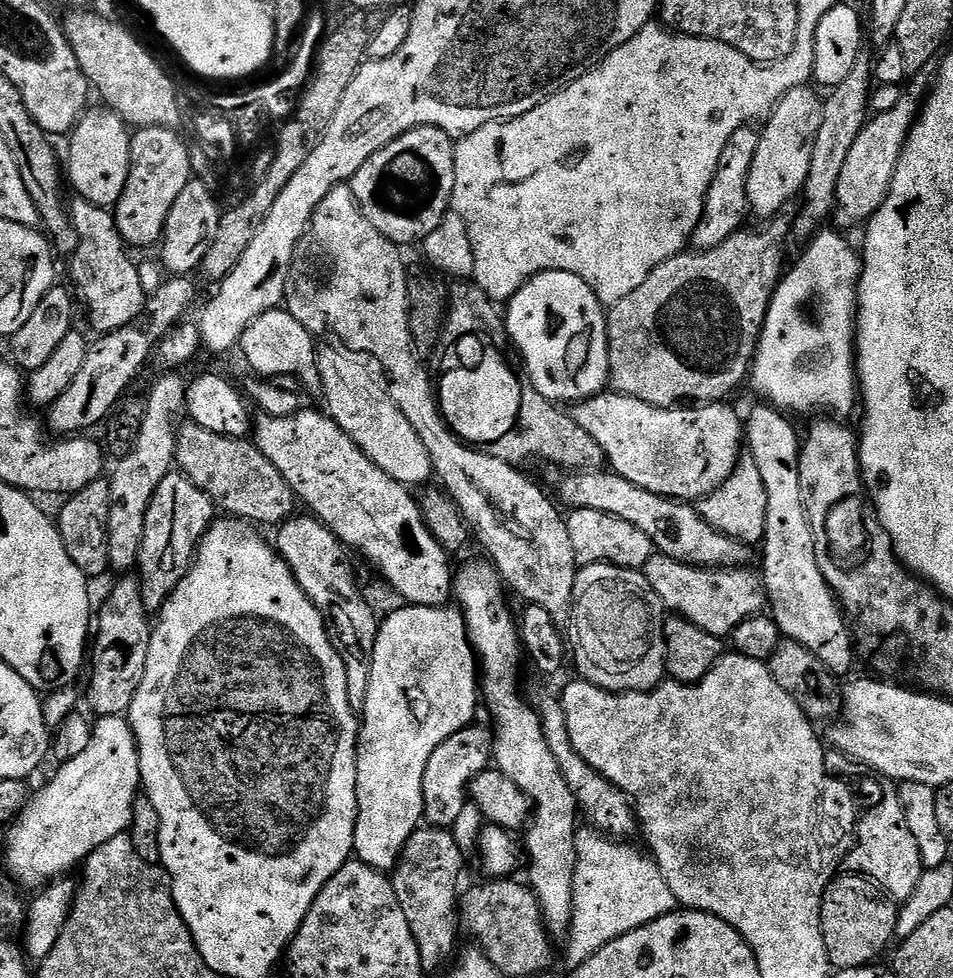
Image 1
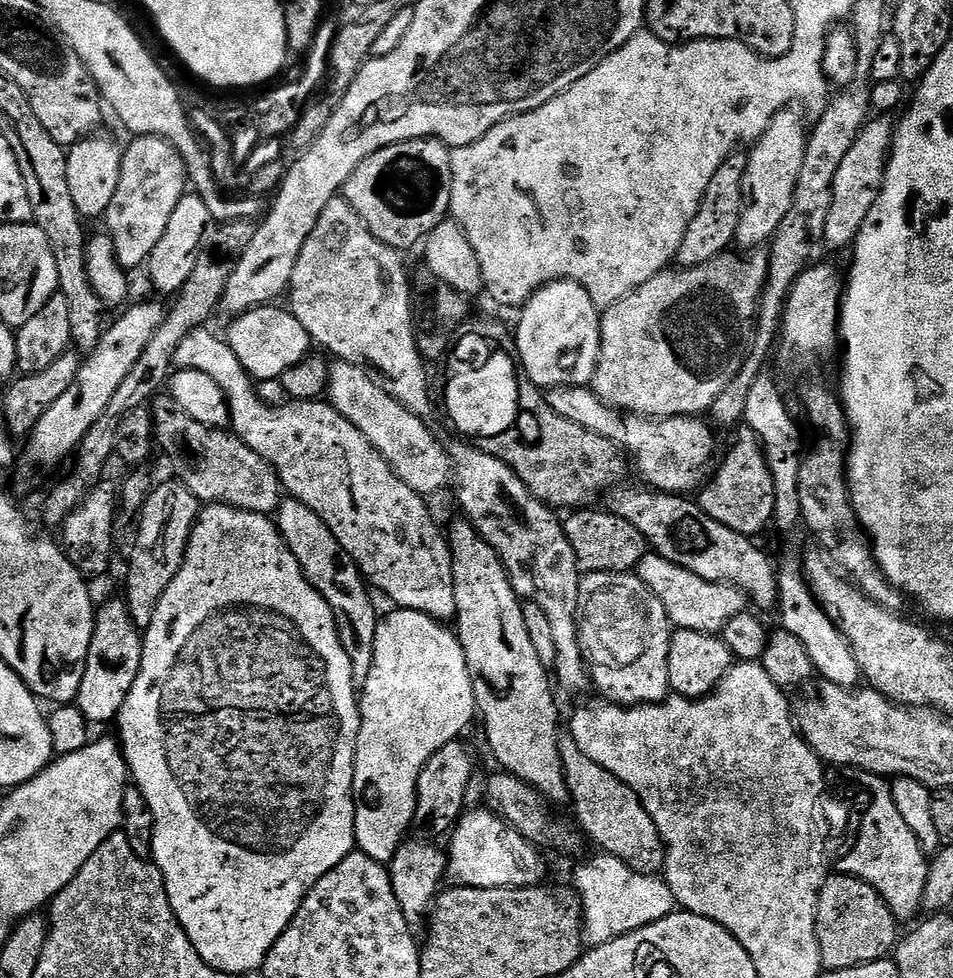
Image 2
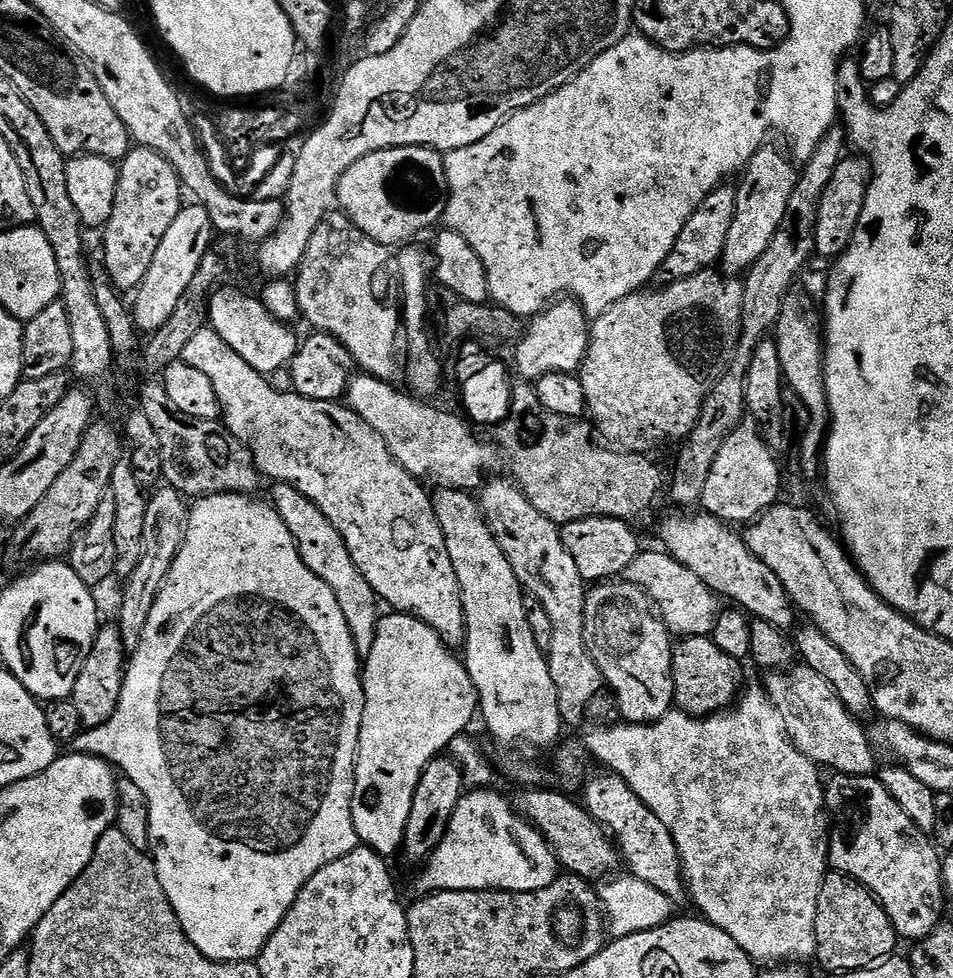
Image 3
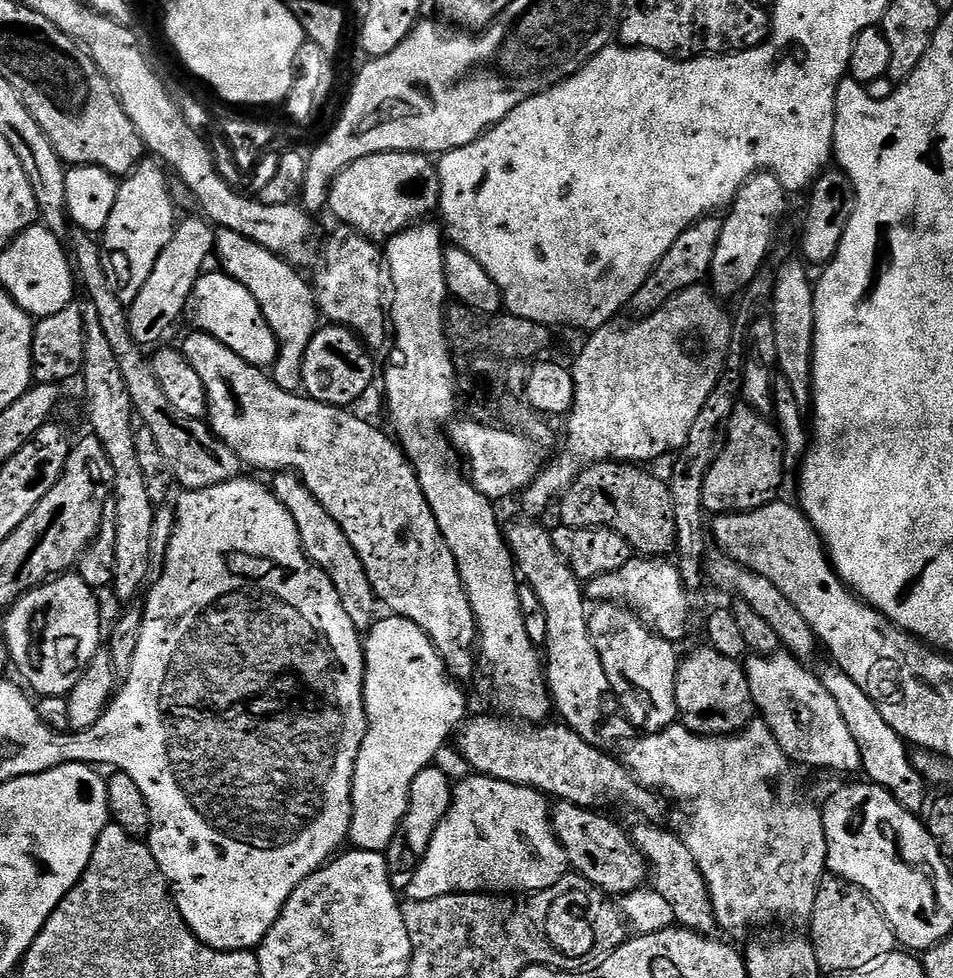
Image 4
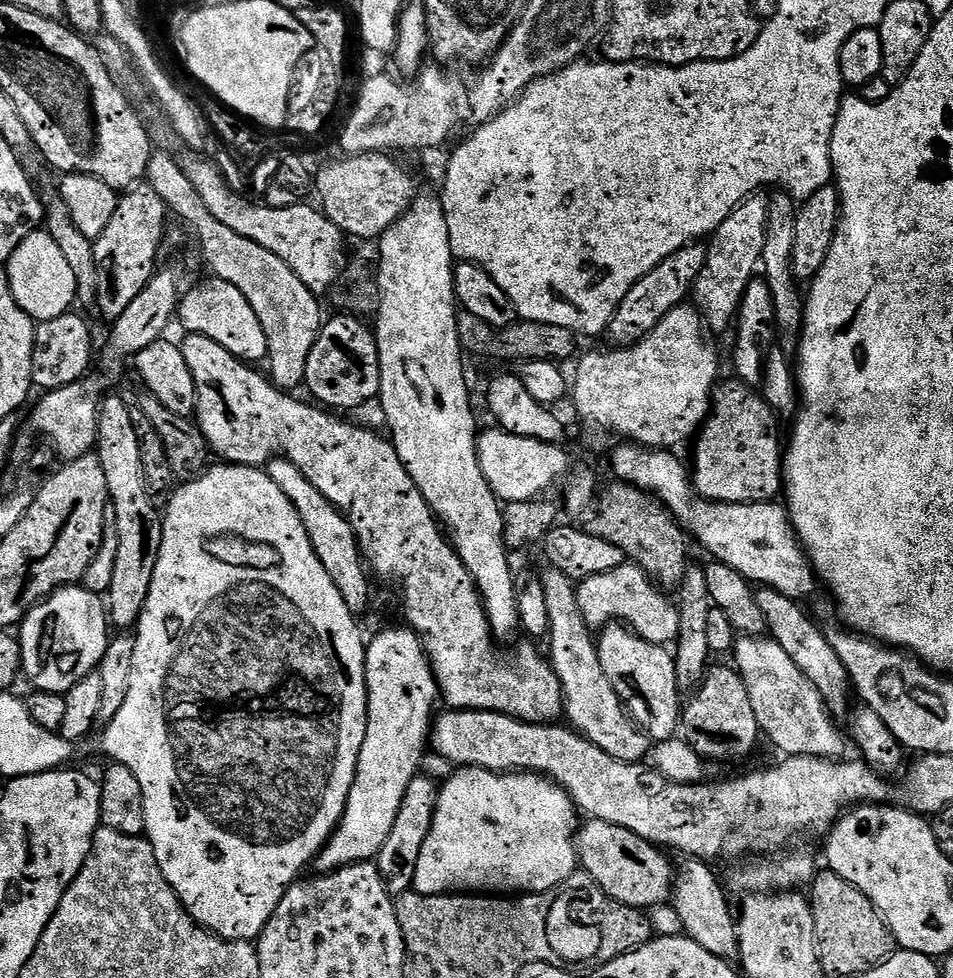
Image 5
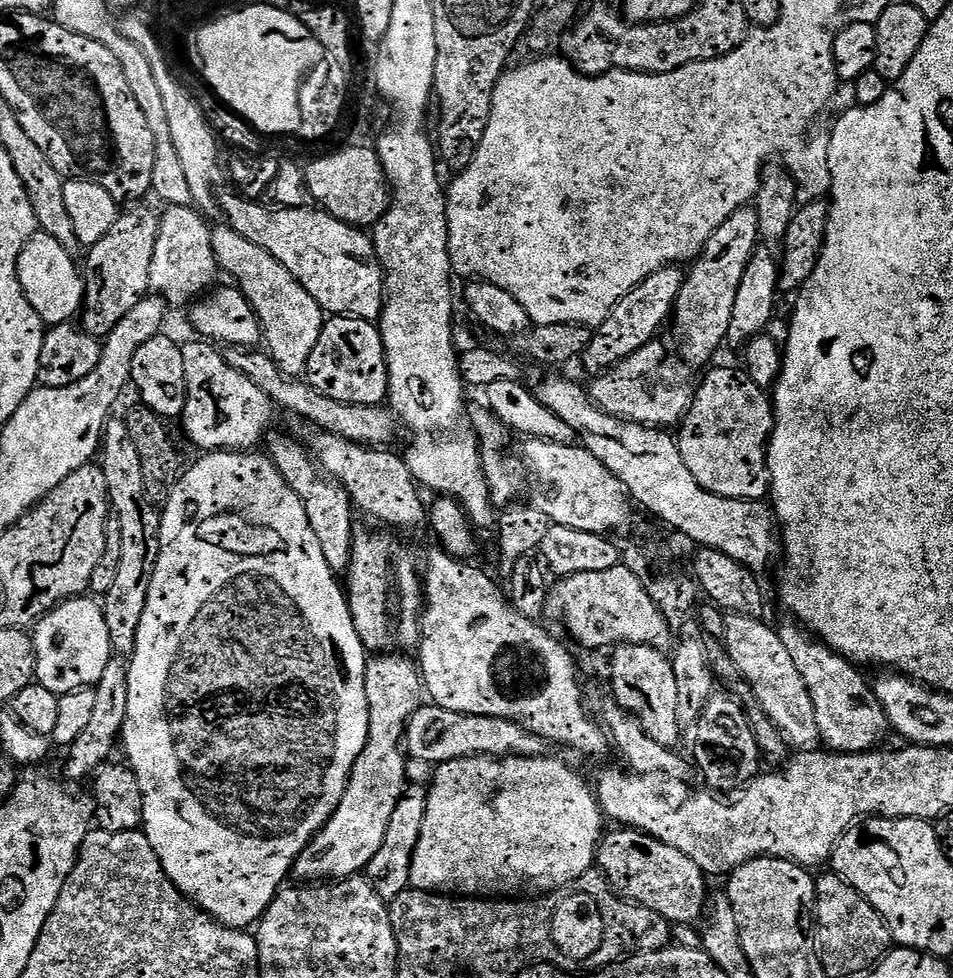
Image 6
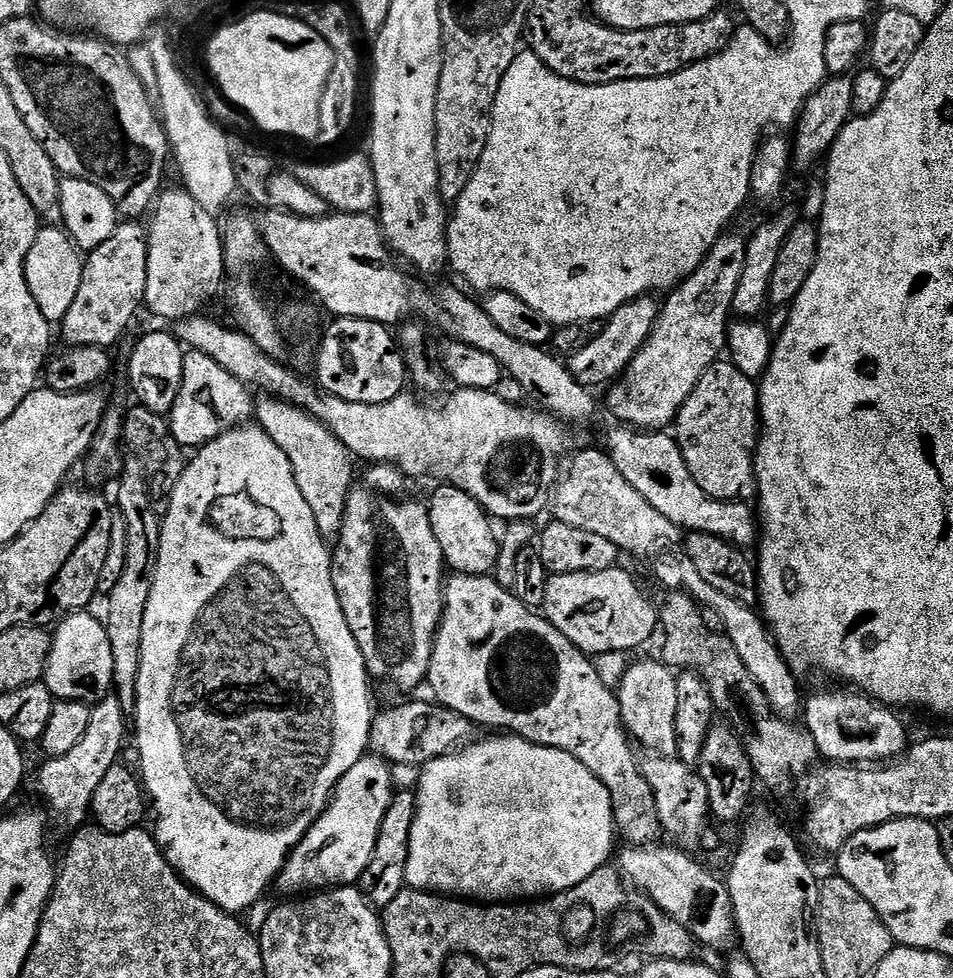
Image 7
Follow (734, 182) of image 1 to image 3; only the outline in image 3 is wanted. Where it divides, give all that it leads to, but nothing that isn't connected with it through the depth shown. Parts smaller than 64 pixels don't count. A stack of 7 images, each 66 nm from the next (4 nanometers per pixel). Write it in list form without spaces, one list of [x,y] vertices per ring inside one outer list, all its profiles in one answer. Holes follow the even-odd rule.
[[[732,186],[715,188],[704,199],[702,206],[690,214],[690,222],[682,226],[682,234],[678,234],[678,242],[674,242],[674,250],[662,262],[658,273],[661,285],[672,284],[682,278],[690,278],[699,272],[709,271],[719,265],[722,250],[726,250],[726,238],[730,235],[730,226],[736,213],[736,189]],[[729,187],[729,188],[728,188]]]

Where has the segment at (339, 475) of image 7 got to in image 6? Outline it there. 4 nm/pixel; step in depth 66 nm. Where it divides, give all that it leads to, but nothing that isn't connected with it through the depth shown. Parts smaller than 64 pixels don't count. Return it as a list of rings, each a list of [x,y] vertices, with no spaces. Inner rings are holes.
[[[269,431],[266,437],[267,455],[271,456],[282,476],[286,478],[290,490],[294,490],[298,498],[302,498],[302,506],[306,506],[306,518],[310,518],[310,526],[314,529],[314,535],[318,537],[318,543],[322,546],[322,554],[326,557],[330,570],[337,574],[347,573],[352,561],[354,535],[352,499],[348,497],[344,487],[321,471],[311,451],[301,441],[300,445],[294,437],[276,431]]]

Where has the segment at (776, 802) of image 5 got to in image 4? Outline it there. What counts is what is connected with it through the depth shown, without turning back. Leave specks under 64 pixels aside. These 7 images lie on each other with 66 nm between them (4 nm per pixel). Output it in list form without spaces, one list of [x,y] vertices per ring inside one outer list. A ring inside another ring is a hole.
[[[499,715],[474,716],[460,725],[454,745],[475,773],[537,788],[549,798],[565,800],[580,808],[596,810],[604,806],[600,804],[625,804],[641,812],[644,818],[656,818],[659,814],[661,797],[655,791],[645,788],[617,757],[616,761],[607,756],[603,747],[583,740],[567,724],[544,722],[537,726],[532,722],[513,722]]]

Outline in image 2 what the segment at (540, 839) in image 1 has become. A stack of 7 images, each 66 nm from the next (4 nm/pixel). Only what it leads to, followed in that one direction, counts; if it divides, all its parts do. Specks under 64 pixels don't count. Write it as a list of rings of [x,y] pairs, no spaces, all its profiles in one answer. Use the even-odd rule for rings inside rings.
[[[460,518],[452,529],[447,529],[446,535],[448,549],[452,552],[452,569],[454,570],[454,598],[456,599],[454,631],[460,637],[460,645],[466,654],[466,666],[470,666],[476,711],[486,728],[486,737],[489,738],[487,751],[500,763],[499,767],[503,771],[529,784],[545,800],[553,805],[567,805],[569,803],[568,787],[558,750],[558,742],[562,735],[560,708],[556,705],[555,694],[552,693],[554,684],[550,679],[549,669],[542,666],[538,658],[538,650],[534,650],[534,645],[530,642],[521,597],[516,587],[510,582],[508,571],[504,569],[500,556],[476,533],[475,526],[469,524],[467,519]]]

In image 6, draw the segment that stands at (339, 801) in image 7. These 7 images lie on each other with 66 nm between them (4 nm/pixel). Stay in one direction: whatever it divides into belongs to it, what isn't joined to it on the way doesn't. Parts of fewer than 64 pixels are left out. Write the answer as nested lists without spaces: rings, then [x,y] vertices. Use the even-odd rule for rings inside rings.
[[[380,654],[368,661],[366,670],[366,698],[370,710],[368,744],[354,762],[352,773],[348,775],[348,785],[342,794],[342,802],[338,802],[334,814],[326,821],[323,830],[308,843],[306,850],[302,850],[302,854],[296,859],[294,876],[300,879],[297,881],[335,882],[347,880],[349,876],[361,875],[374,858],[374,854],[378,854],[378,850],[382,847],[382,838],[386,836],[386,826],[390,824],[390,814],[394,814],[394,806],[398,806],[398,798],[406,783],[406,752],[402,747],[404,730],[408,727],[408,719],[422,704],[420,669],[415,659],[407,660],[406,657],[407,655],[404,654]]]

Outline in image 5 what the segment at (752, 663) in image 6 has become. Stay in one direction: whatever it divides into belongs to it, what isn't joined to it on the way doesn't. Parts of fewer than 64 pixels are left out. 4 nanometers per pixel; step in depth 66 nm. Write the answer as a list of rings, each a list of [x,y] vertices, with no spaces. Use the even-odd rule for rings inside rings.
[[[740,636],[734,645],[736,661],[734,667],[739,672],[750,694],[750,706],[754,706],[754,718],[758,718],[761,733],[777,748],[789,756],[817,756],[835,760],[843,757],[846,736],[836,729],[837,721],[824,703],[822,694],[794,666],[794,658],[782,650],[777,640],[762,636]]]

